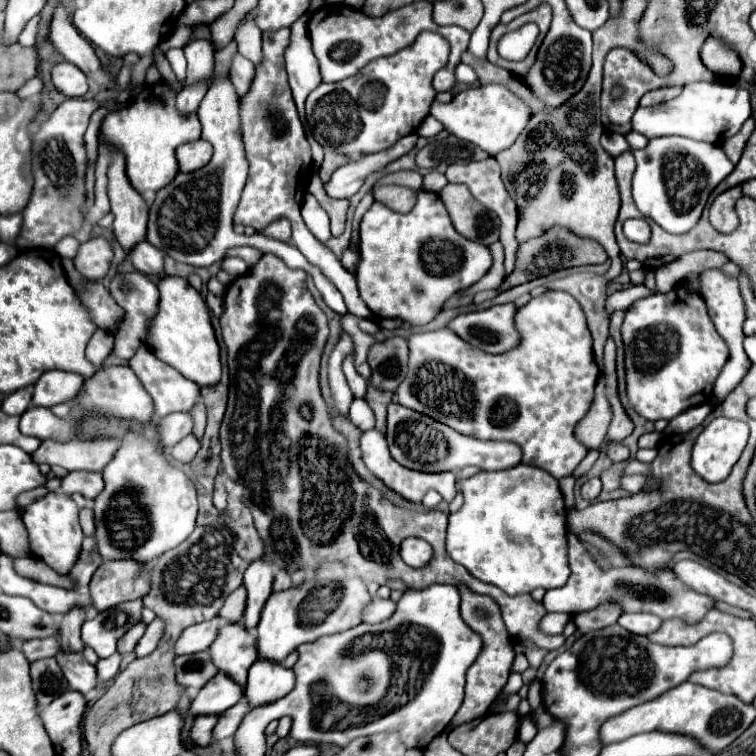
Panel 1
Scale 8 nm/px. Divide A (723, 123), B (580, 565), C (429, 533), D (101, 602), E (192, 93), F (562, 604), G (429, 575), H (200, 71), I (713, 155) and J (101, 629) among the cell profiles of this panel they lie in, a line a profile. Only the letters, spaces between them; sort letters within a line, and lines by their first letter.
A
B F
C G
D
E
H
I
J

